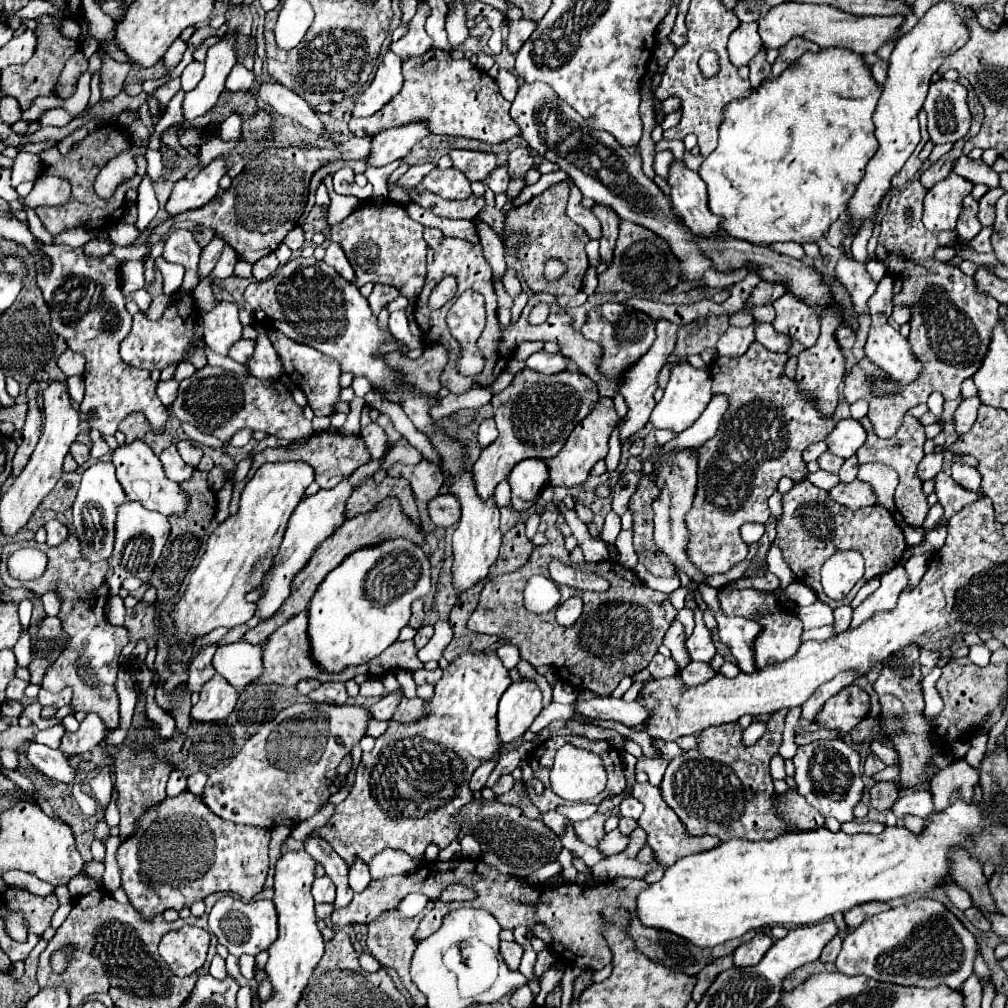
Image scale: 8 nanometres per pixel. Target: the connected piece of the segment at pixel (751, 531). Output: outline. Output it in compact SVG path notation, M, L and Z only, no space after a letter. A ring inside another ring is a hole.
M745 523L745 525L741 527L741 537L743 537L743 541L745 541L747 545L757 543L763 533L765 533L765 525L761 525L761 523Z

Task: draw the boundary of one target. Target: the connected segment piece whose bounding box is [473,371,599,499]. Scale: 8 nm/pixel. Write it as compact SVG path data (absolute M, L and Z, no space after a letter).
M519 371L513 383L491 399L499 437L491 445L483 447L477 463L473 465L475 489L479 497L491 497L495 485L505 479L519 461L527 457L551 459L559 453L569 433L579 421L585 419L585 415L591 413L597 401L597 383L579 371L561 371L555 375Z

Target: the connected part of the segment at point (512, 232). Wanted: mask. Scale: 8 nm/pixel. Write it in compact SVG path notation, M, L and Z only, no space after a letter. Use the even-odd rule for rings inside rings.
M561 181L561 183L551 185L541 195L533 197L529 203L503 211L505 247L521 263L523 277L533 293L575 295L577 291L581 291L583 275L589 269L589 259L585 253L585 245L589 243L589 237L585 235L585 231L579 225L575 225L567 217L567 213L565 213L567 197L569 197L569 185L565 181ZM549 257L559 257L567 263L567 271L559 281L547 281L543 277L543 261Z

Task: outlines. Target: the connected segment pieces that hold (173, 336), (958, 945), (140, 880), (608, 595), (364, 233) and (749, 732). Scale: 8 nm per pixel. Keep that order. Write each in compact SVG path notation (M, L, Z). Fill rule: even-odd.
M179 289L177 293L171 295L171 301L169 301L161 319L148 321L148 318L141 312L135 314L133 329L121 343L123 361L129 363L131 367L139 367L139 369L147 369L147 371L153 371L153 369L163 371L165 367L169 367L173 363L181 363L181 361L191 361L195 365L195 369L205 367L207 357L205 357L205 341L203 339L197 339L195 353L187 355L187 351L195 345L193 333L195 333L195 325L199 321L199 317L193 317L195 309L197 307L195 307L195 299L193 299L193 291Z
M921 897L909 905L879 913L853 929L843 939L835 965L845 975L867 975L897 985L949 985L961 989L963 981L973 973L975 949L975 937L943 903Z
M183 791L177 797L165 797L161 803L151 805L137 819L135 833L121 841L117 849L121 887L133 907L145 917L153 917L171 907L177 911L191 907L215 891L253 899L267 879L269 839L269 829L229 823L217 817L201 797Z
M557 527L545 531L549 539L547 545L539 545L533 549L529 561L513 573L497 575L489 579L479 595L477 609L471 613L467 627L477 633L497 635L499 641L507 645L515 645L521 651L521 659L529 661L531 665L551 665L557 669L559 677L577 689L591 689L599 695L607 695L617 687L617 683L629 675L633 677L641 669L645 669L651 657L657 653L661 645L669 621L665 619L665 611L659 607L667 601L665 593L649 589L639 577L625 569L621 563L613 561L599 561L599 563L585 563L581 565L583 571L601 575L609 581L609 589L603 593L579 593L573 587L561 585L561 599L569 599L573 595L581 595L583 599L583 613L571 627L561 627L555 621L555 611L549 613L529 613L523 607L523 587L533 573L549 575L549 563L559 559L561 563L569 561L569 553L565 551L563 533Z
M373 199L361 203L345 221L331 225L329 239L339 243L349 263L355 269L357 287L365 283L385 283L395 285L401 295L409 297L407 315L413 311L413 301L421 293L425 283L425 239L423 225L413 221L405 207L393 201L383 201L377 205Z
M753 721L753 723L743 731L743 745L745 745L745 747L755 745L755 743L761 739L763 733L765 733L765 723Z

